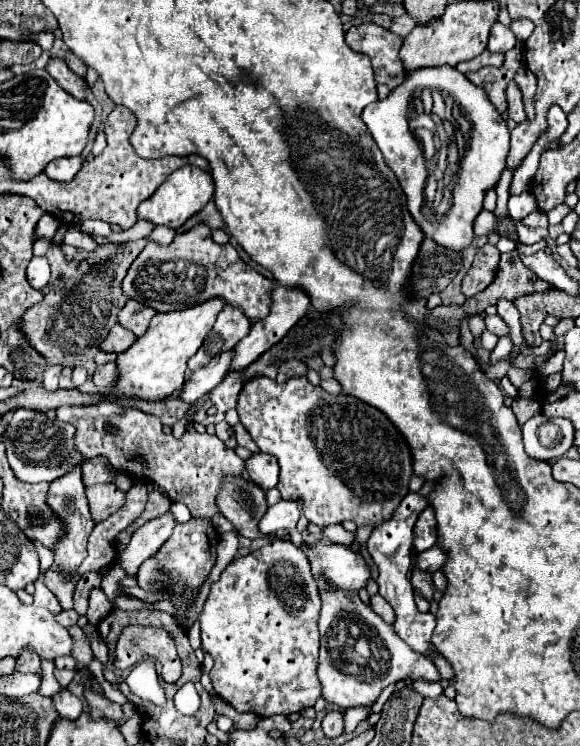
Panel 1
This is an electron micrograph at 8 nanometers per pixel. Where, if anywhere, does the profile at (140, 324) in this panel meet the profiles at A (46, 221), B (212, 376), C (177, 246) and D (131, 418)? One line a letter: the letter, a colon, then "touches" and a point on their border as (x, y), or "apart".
A: apart
B: apart
C: touches (142, 303)
D: apart

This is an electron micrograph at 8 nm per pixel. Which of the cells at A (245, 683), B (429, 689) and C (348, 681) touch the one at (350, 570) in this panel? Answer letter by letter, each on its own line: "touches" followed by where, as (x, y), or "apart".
A: touches (308, 561)
B: apart
C: touches (334, 586)

